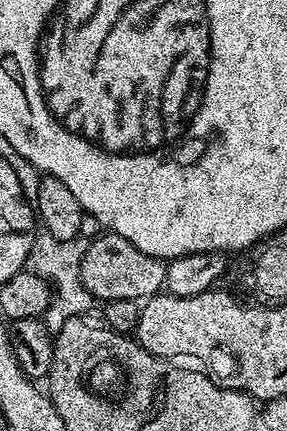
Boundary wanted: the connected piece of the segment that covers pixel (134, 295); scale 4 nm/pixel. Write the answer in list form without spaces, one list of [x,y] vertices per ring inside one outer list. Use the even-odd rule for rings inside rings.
[[[107,232],[89,244],[81,263],[81,281],[95,300],[104,303],[116,299],[144,301],[165,286],[166,266],[161,258],[144,255],[123,236]]]

